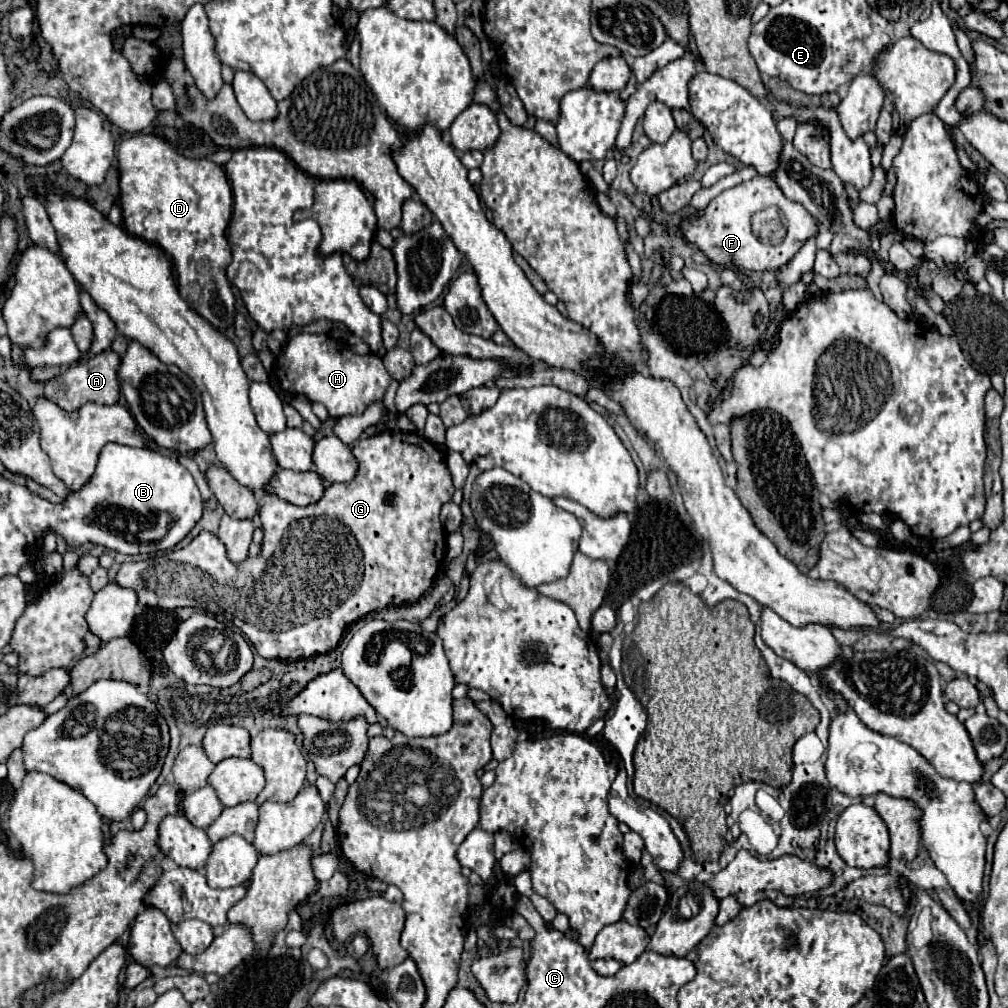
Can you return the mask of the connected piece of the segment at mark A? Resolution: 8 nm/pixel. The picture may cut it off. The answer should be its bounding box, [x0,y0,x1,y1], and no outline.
[45,350,119,412]

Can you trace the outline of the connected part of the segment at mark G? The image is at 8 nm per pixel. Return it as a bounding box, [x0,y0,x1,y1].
[115,430,455,662]

